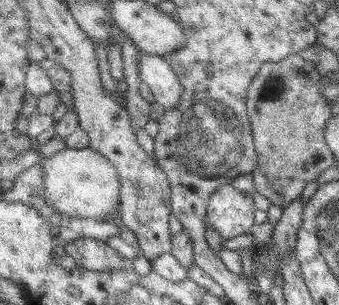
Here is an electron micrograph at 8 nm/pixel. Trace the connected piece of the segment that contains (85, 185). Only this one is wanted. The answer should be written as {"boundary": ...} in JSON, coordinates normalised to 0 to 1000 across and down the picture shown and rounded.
{"boundary":[[[195,485],[124,531],[139,600],[133,646],[186,705],[221,715],[336,721],[360,695],[363,587],[351,554],[316,508],[283,485]]]}

